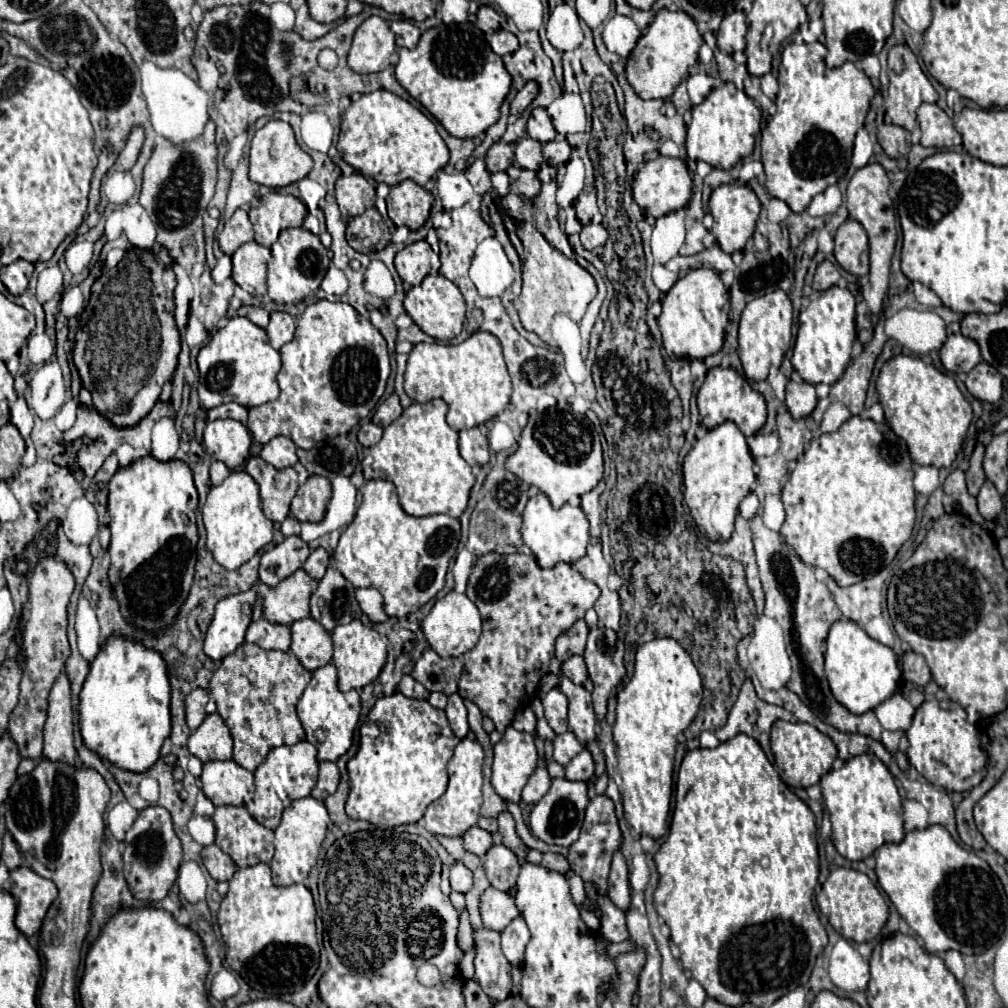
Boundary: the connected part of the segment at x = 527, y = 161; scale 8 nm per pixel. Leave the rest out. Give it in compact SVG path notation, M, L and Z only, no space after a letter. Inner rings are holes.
M520 138L516 142L516 164L536 172L542 164L542 144L532 138Z

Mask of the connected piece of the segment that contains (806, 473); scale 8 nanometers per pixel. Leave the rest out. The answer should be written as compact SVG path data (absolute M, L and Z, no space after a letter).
M852 416L836 432L814 438L798 458L796 468L790 472L782 488L786 520L780 528L780 534L796 550L804 564L812 568L824 568L840 586L856 584L888 566L900 546L910 538L916 520L916 494L912 488L912 476L912 458L906 442L898 438L886 424Z

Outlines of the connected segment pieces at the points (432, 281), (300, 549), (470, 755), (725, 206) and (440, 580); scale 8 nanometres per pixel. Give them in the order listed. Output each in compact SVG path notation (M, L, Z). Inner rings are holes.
M442 274L426 276L422 280L422 284L414 286L406 294L404 308L406 308L406 314L420 326L420 330L436 340L452 340L454 336L458 336L462 330L464 312L466 312L464 298L462 298L458 286L452 284L448 278L444 278Z
M290 536L262 554L260 580L266 586L276 586L280 580L294 574L310 556L308 544L300 536Z
M464 738L454 748L454 756L448 762L448 788L446 792L428 806L424 814L424 828L432 834L442 836L462 836L468 828L476 826L480 818L480 804L482 804L482 764L484 752L476 740Z
M730 182L730 184L720 184L718 188L712 190L710 194L710 202L708 202L710 214L714 216L714 226L712 226L712 234L716 238L716 242L720 244L720 248L728 254L732 254L734 250L742 250L746 240L752 236L758 214L760 214L760 202L754 194L754 190L746 184L738 184L738 182Z
M370 480L362 488L362 504L356 512L354 522L342 532L340 542L334 550L334 566L354 588L376 588L384 598L384 612L388 616L406 616L418 612L430 598L434 598L444 588L444 576L448 570L448 562L456 554L458 538L460 538L460 520L434 514L424 518L408 516L396 496L396 488L388 480Z

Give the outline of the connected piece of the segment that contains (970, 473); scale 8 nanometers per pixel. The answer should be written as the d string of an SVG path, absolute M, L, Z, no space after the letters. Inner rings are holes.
M978 442L976 448L974 448L974 452L972 452L972 458L970 458L970 468L966 470L966 486L968 486L968 492L972 496L978 494L980 486L986 480L984 470L982 470L982 456L984 456L984 446Z

